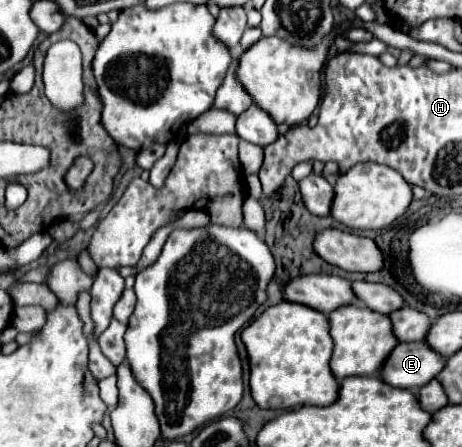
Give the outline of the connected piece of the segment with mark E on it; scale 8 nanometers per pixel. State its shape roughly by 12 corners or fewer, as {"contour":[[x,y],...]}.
{"contour":[[398,344],[380,378],[416,390],[444,368],[422,344]]}

